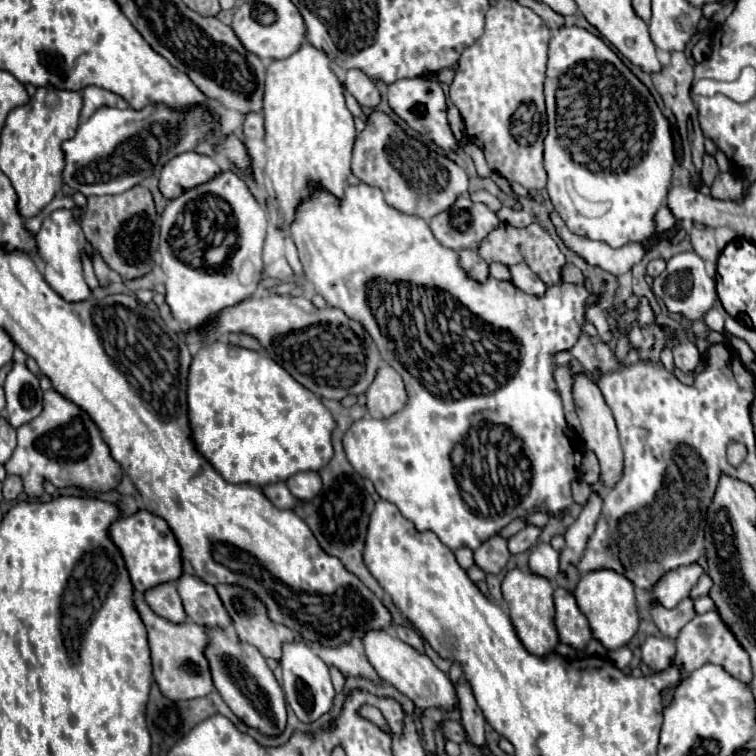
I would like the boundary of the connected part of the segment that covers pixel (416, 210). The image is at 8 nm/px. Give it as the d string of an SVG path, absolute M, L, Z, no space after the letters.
M373 112L365 130L357 136L351 170L361 182L379 188L389 206L423 220L431 220L439 212L445 212L467 192L467 174L453 160L431 152L419 140L407 136L383 112Z

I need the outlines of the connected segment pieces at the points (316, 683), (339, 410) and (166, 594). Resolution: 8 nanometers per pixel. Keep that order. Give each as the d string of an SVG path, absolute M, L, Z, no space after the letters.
M291 642L283 644L283 658L281 658L281 668L283 668L283 692L287 698L287 704L295 712L295 716L305 722L317 722L323 714L333 710L333 698L335 698L335 688L331 684L329 668L327 664L305 644L305 642Z
M323 400L323 404L331 410L337 428L333 432L333 448L335 448L335 456L333 460L319 470L321 478L323 478L323 490L319 496L315 496L315 500L307 500L307 502L299 502L295 512L309 524L311 532L315 534L315 538L319 540L321 548L331 554L337 556L345 568L349 572L353 572L355 576L359 576L377 596L383 594L381 586L377 584L377 580L369 574L369 570L365 568L363 560L361 560L361 550L363 550L363 540L365 540L365 532L367 532L367 522L369 522L369 514L373 512L373 498L367 494L365 486L363 486L363 478L355 472L355 468L349 464L343 446L341 446L341 438L343 434L351 428L353 422L361 420L367 414L365 406L351 406L345 408L339 400Z
M175 582L159 584L159 586L151 588L151 590L147 590L145 592L145 602L151 606L151 610L157 616L161 616L165 620L171 620L175 624L181 624L187 618Z

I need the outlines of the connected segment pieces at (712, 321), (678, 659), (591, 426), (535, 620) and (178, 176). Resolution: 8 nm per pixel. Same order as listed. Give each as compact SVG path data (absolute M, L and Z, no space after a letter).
M717 304L717 306L713 306L713 308L703 316L703 322L705 322L711 330L721 332L723 336L727 336L727 332L725 332L725 316L727 316L727 312L723 310L721 304Z
M709 610L707 614L695 616L677 636L677 654L675 654L675 664L681 668L681 678L677 684L681 684L685 678L691 676L693 670L701 668L703 664L719 664L727 674L737 678L743 684L749 684L753 680L753 670L751 670L751 660L747 650L739 644L731 628L723 622L721 614L717 610Z
M581 370L581 372L573 372L573 402L575 402L575 412L579 416L581 428L583 428L583 440L585 446L589 450L593 450L599 458L601 464L601 478L603 484L607 488L613 488L615 482L621 476L621 466L623 466L623 452L619 446L619 436L617 436L617 426L615 426L615 418L611 414L611 408L607 406L607 402L603 400L603 394L597 386L597 380L593 378L591 372Z
M511 570L505 574L503 580L503 598L509 604L509 614L511 622L515 626L515 632L523 646L535 654L535 656L545 656L555 650L559 644L559 634L555 628L555 606L553 606L553 586L549 580L543 580L543 576L531 576L529 570Z
M185 152L175 156L165 164L161 170L161 180L159 180L159 190L167 200L173 200L181 196L185 190L197 188L221 174L221 168L213 158L195 154L195 152Z

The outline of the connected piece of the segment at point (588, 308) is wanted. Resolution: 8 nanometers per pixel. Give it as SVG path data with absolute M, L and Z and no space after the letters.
M591 302L585 304L585 320L591 322L597 328L597 332L599 332L603 342L611 340L611 330L609 330L609 324L605 320L605 314L595 304L591 304Z

